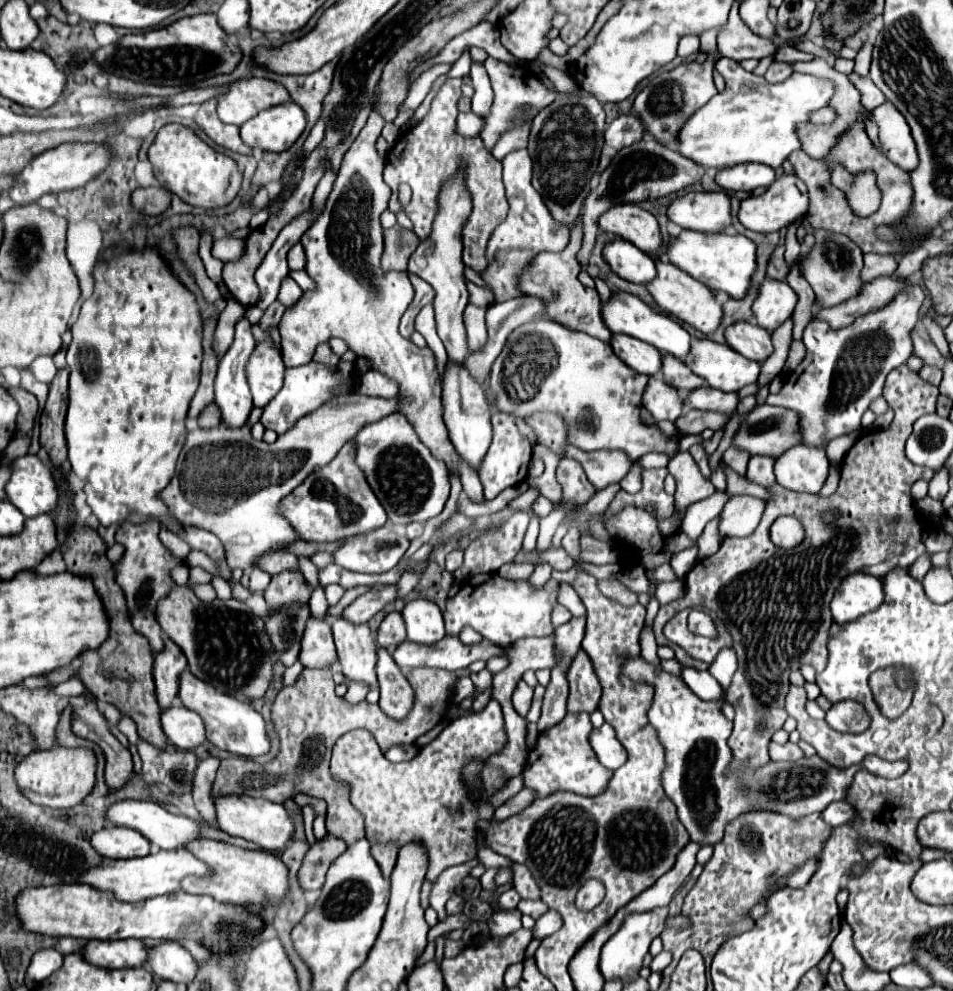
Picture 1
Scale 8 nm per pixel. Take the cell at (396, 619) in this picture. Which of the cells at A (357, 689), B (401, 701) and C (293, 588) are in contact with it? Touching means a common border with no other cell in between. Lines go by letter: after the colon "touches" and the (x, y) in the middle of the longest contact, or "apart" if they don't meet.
A: apart
B: touches (385, 648)
C: apart

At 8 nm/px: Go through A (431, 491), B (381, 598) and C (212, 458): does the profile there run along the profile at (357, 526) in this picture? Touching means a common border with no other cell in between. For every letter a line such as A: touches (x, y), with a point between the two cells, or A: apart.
A: touches (368, 482)
B: apart
C: touches (300, 483)

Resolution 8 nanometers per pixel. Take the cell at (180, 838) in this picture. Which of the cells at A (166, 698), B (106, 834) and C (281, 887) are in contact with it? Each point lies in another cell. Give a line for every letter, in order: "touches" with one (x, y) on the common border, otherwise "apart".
A: apart
B: touches (133, 829)
C: touches (191, 841)

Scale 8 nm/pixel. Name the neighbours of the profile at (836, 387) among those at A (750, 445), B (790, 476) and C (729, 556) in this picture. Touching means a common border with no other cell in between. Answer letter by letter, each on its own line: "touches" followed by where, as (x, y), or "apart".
A: touches (790, 409)
B: touches (813, 445)
C: touches (888, 374)

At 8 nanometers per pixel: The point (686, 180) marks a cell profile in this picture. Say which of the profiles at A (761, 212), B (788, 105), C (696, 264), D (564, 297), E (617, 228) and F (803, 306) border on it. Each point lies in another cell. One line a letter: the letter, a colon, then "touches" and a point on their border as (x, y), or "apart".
A: apart
B: touches (690, 159)
C: apart
D: touches (581, 242)
E: touches (611, 208)
F: apart

